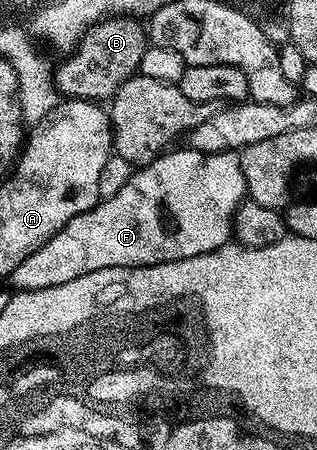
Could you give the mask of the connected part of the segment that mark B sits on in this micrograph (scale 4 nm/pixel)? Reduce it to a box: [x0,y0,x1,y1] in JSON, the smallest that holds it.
[53,17,149,100]

